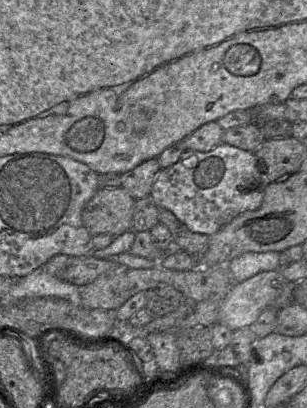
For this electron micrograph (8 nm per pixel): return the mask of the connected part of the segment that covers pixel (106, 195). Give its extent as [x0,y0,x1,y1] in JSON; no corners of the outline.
[83,186,135,237]

